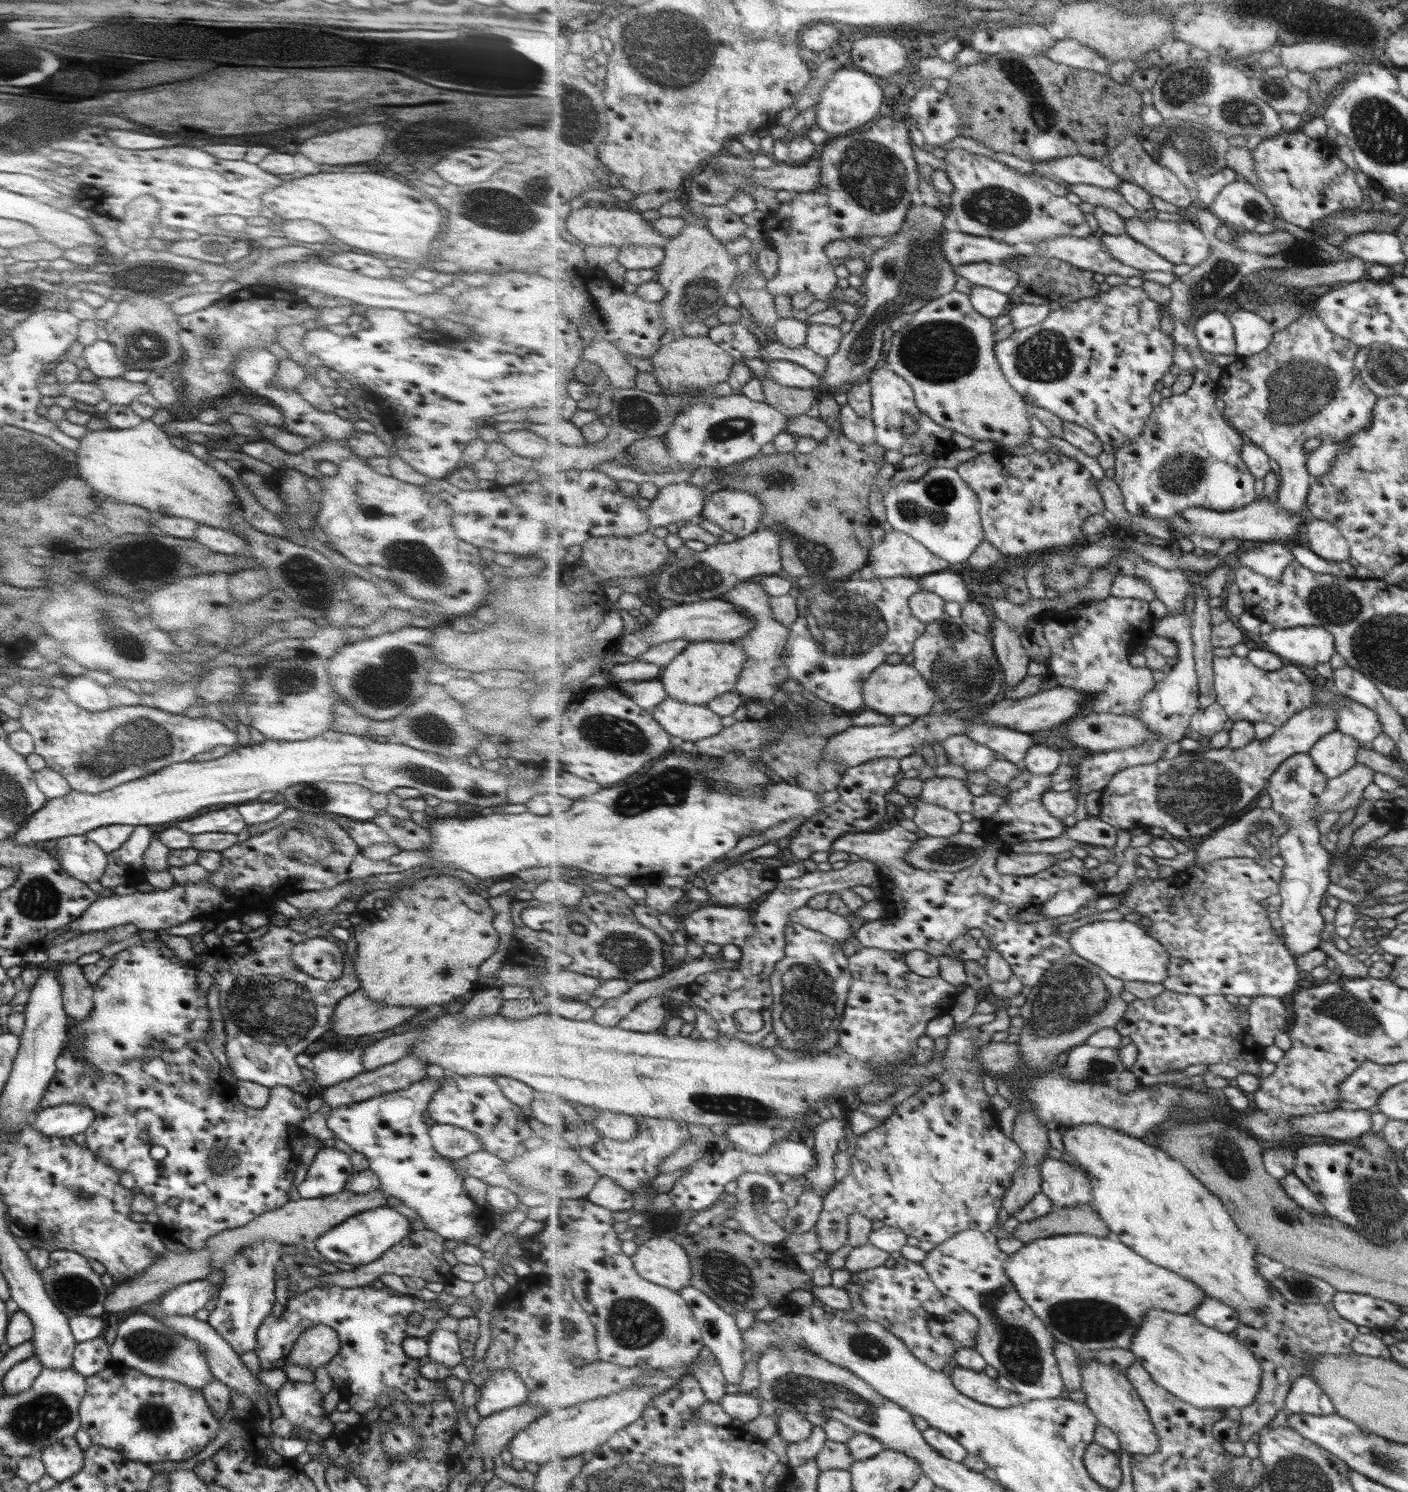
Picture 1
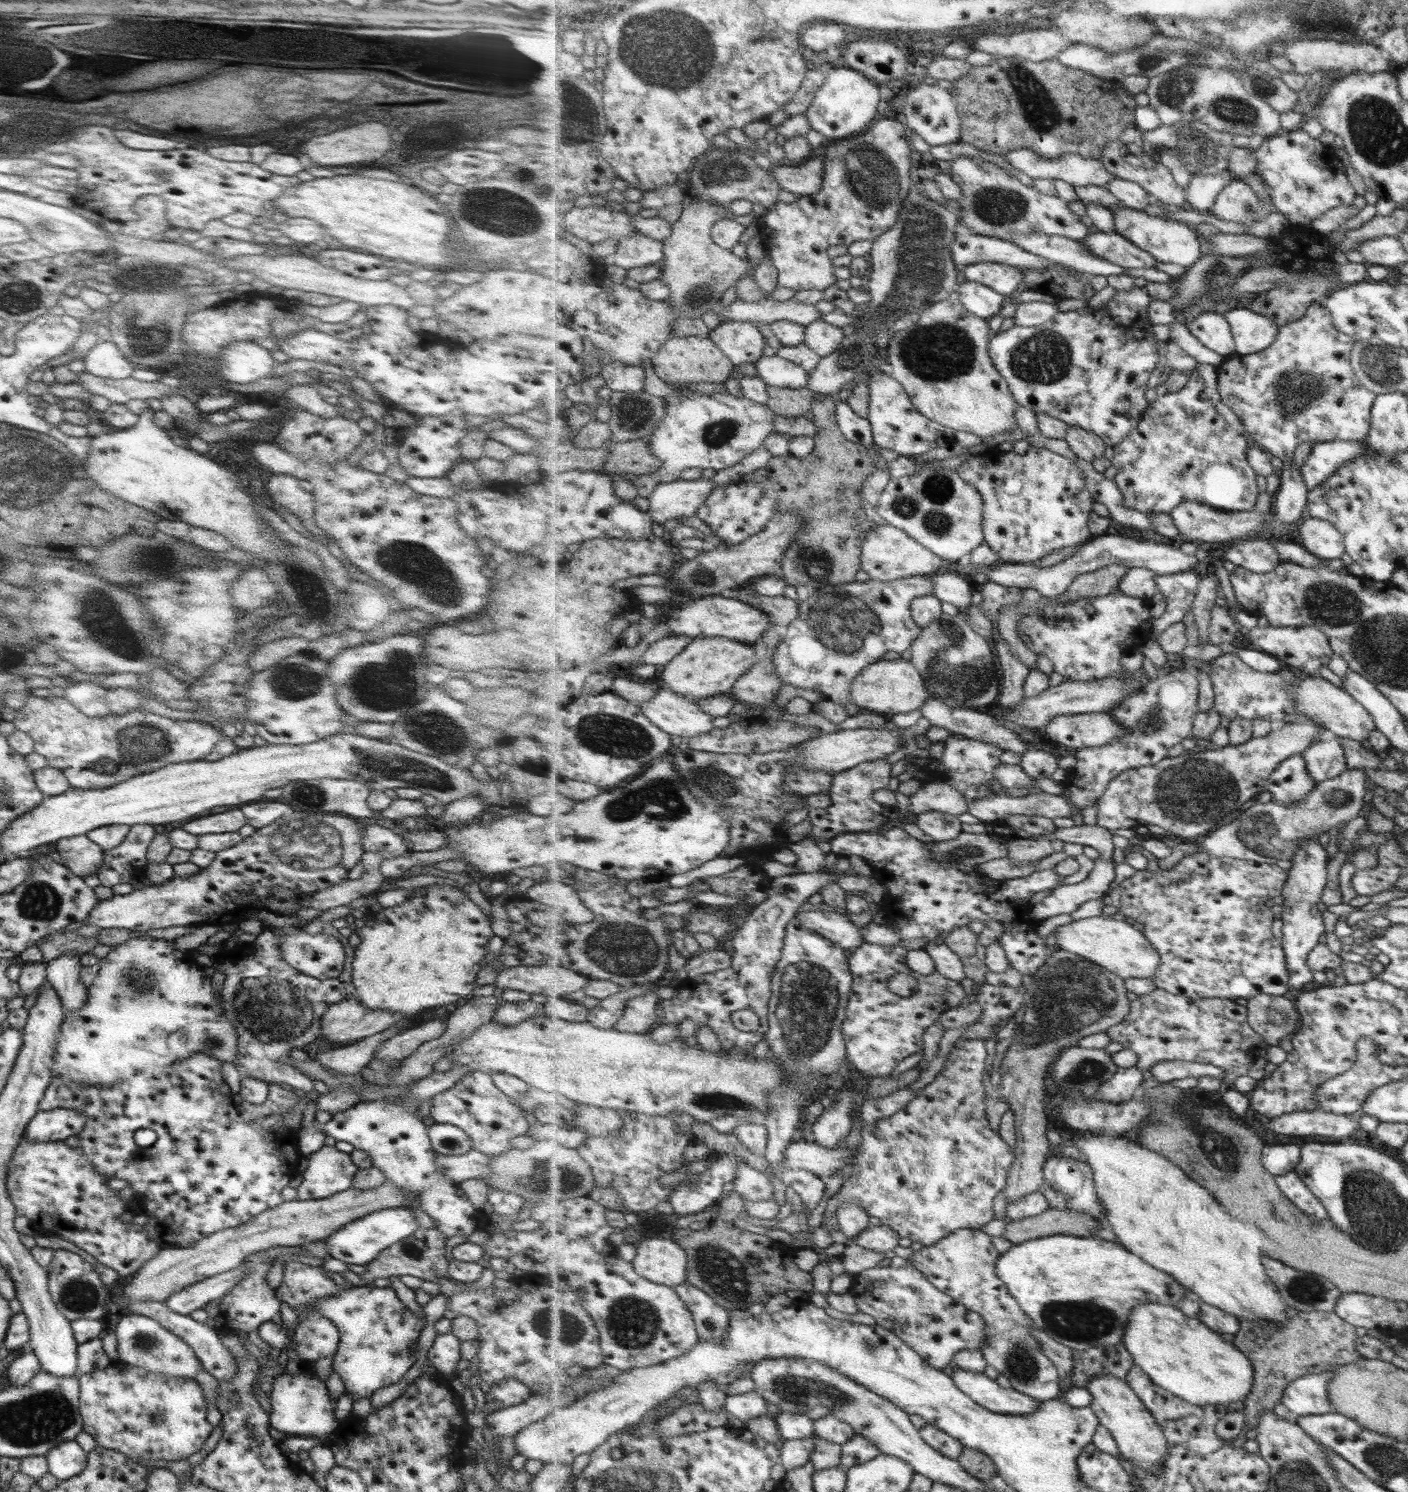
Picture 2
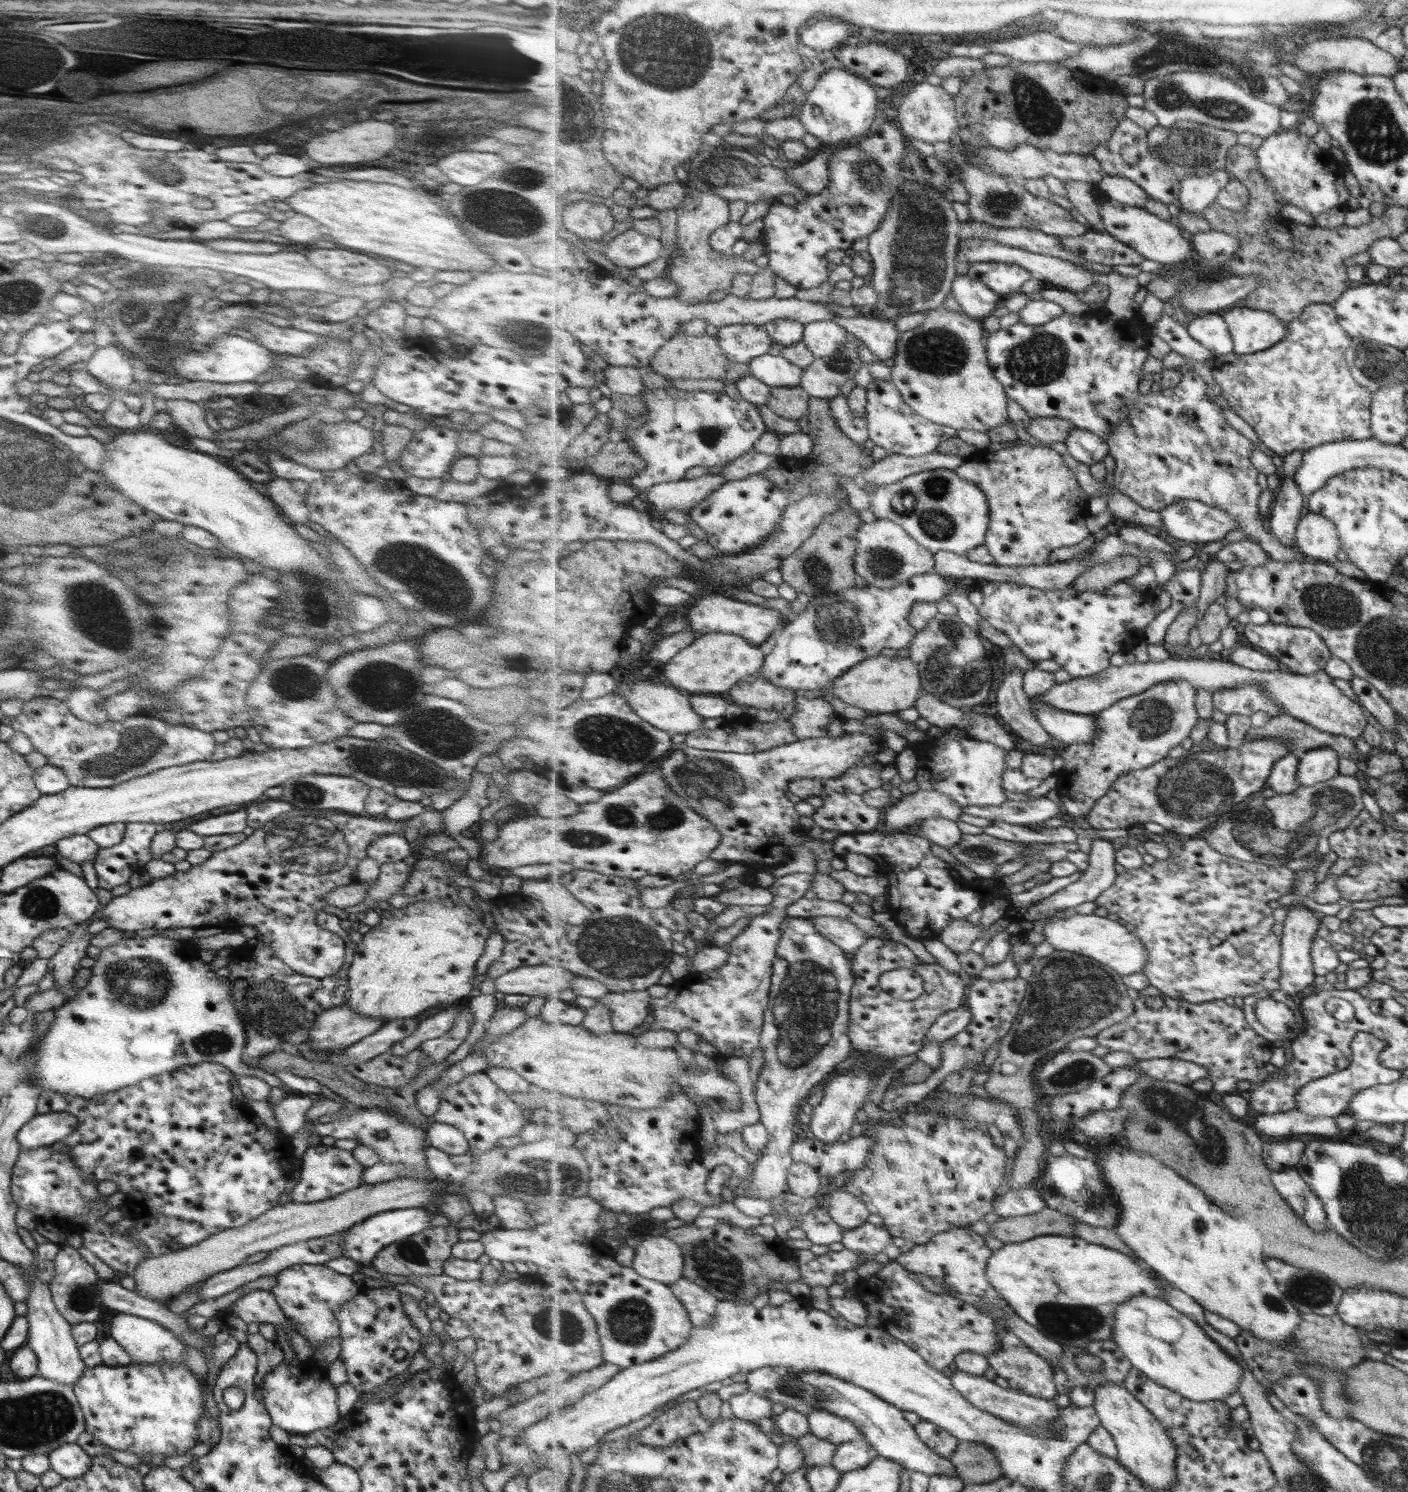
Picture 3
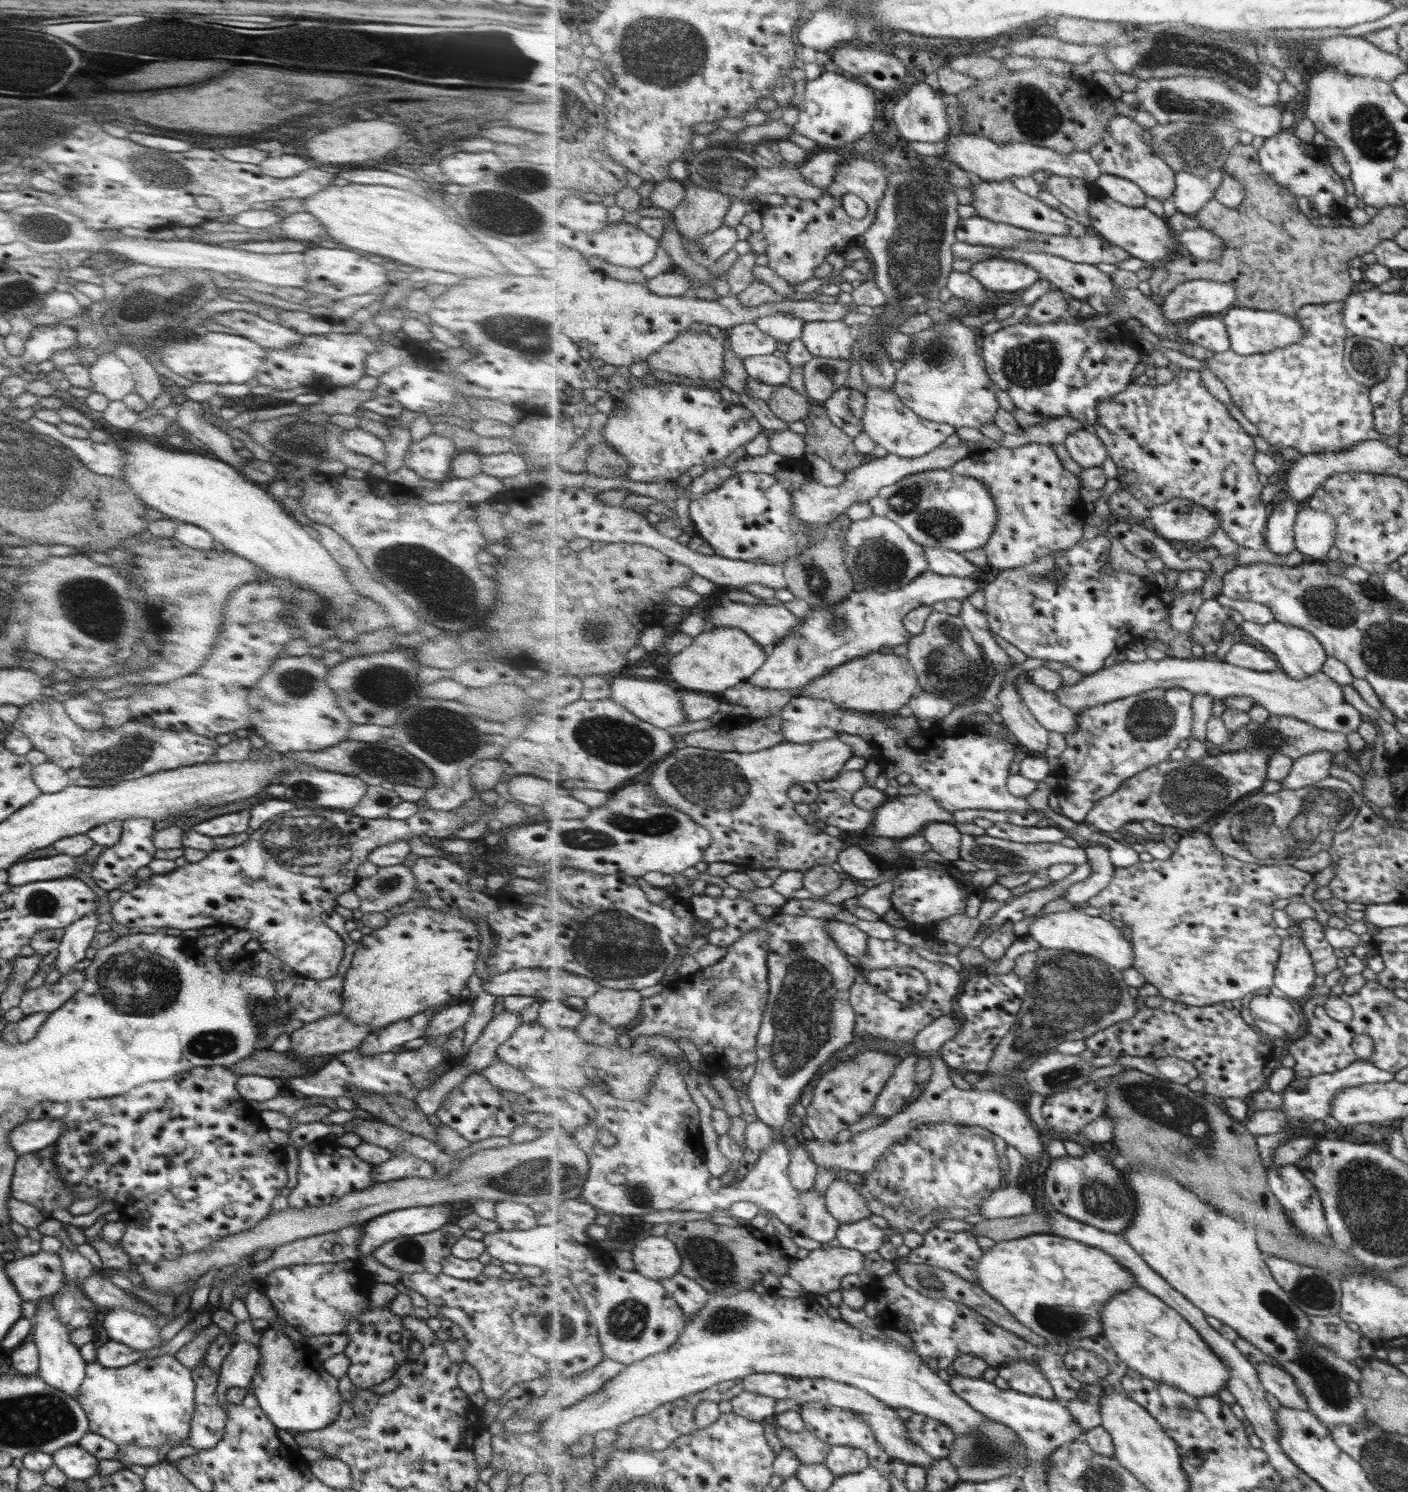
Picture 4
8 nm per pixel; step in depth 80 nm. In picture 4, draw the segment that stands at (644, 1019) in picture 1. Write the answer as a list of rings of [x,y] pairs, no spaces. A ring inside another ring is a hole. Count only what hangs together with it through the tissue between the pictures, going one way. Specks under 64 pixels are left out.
[[[600,985],[593,996],[586,998],[586,1008],[611,1026],[629,1026],[642,1014],[643,1001],[638,990],[615,990]]]

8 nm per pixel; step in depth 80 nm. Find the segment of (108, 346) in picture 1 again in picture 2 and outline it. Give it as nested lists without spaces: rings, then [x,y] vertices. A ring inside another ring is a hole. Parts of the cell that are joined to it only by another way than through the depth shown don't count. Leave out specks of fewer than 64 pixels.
[[[109,340],[98,341],[82,356],[84,371],[96,377],[121,380],[133,370],[130,362]]]

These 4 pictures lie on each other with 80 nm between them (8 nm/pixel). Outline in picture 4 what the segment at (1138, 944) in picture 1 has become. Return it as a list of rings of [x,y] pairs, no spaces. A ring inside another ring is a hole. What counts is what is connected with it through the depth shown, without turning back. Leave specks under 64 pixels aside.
[[[1079,909],[1043,915],[1029,924],[1027,935],[1039,942],[1041,947],[1057,950],[1067,948],[1077,953],[1089,954],[1117,970],[1129,970],[1134,967],[1136,961],[1136,950],[1131,938],[1127,940],[1121,929],[1111,924],[1110,919],[1101,918],[1100,915],[1089,916]]]

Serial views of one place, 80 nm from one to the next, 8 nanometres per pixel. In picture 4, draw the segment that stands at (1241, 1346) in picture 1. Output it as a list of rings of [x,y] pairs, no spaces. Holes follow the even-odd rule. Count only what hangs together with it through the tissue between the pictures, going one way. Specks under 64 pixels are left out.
[[[1141,1286],[1116,1294],[1105,1305],[1103,1336],[1129,1369],[1138,1370],[1155,1382],[1176,1385],[1193,1396],[1213,1396],[1228,1386],[1229,1367],[1213,1354],[1198,1330],[1168,1303]]]

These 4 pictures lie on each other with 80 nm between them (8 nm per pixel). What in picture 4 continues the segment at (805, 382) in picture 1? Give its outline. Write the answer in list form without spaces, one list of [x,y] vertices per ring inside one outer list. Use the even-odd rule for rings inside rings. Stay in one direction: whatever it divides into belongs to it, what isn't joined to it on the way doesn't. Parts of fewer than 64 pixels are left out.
[[[773,354],[753,355],[743,358],[744,365],[748,370],[752,383],[757,385],[780,385],[787,384],[791,378],[792,365],[786,358],[777,358]]]

